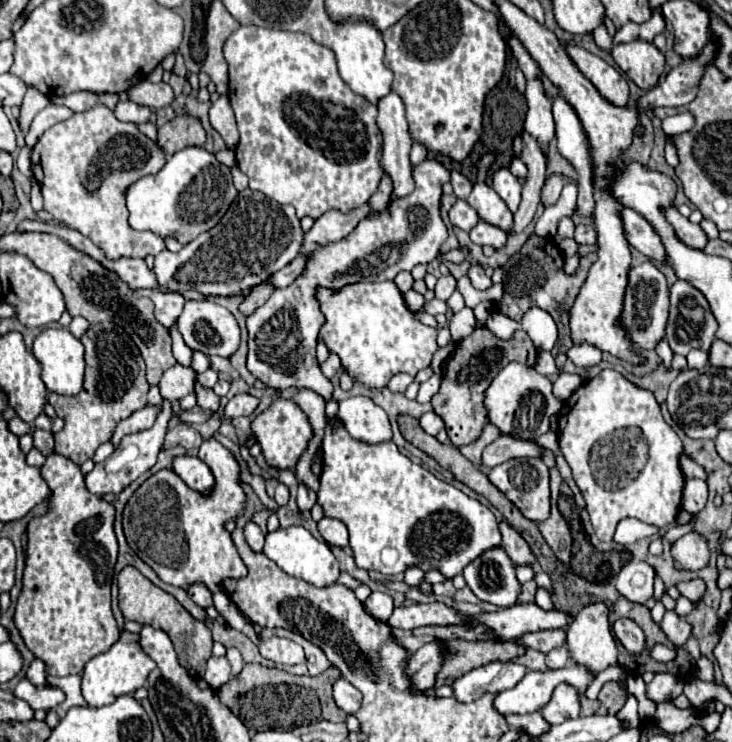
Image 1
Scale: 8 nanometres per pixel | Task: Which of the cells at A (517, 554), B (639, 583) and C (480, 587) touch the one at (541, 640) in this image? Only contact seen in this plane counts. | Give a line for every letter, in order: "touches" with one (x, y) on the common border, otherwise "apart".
A: apart
B: apart
C: apart

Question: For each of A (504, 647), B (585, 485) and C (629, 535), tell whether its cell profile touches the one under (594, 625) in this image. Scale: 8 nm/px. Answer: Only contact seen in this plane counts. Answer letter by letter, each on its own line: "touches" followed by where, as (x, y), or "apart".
A: apart
B: apart
C: apart

